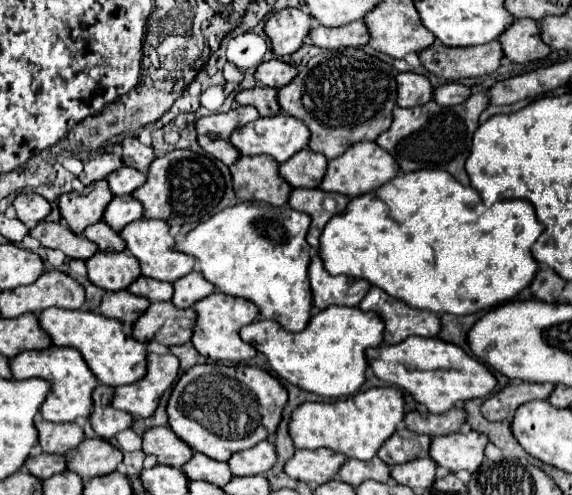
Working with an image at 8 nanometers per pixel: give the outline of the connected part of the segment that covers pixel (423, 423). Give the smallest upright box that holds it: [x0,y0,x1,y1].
[404,406,466,436]

